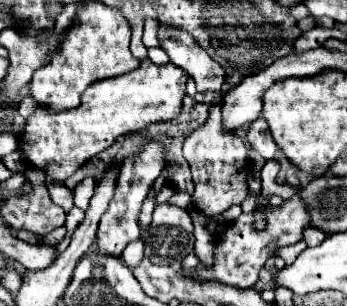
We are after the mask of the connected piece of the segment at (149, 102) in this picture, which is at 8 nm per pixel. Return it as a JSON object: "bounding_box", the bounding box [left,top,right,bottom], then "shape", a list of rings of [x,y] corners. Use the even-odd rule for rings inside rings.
{"bounding_box":[19,58,187,182],"shape":[[[149,58],[141,60],[139,68],[119,78],[107,78],[95,82],[89,88],[93,92],[91,104],[81,104],[73,110],[51,114],[39,106],[29,116],[27,128],[19,138],[21,150],[27,154],[31,166],[41,168],[47,176],[65,182],[75,170],[79,170],[95,154],[109,148],[119,136],[141,132],[149,124],[175,120],[183,106],[187,86],[187,72],[175,64],[157,66]]]}

